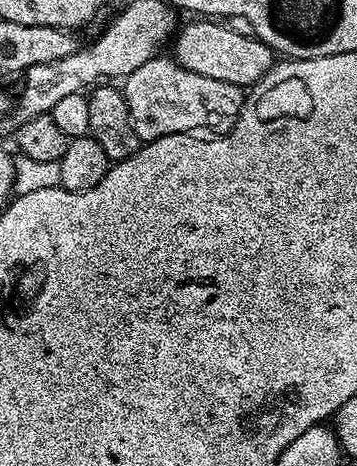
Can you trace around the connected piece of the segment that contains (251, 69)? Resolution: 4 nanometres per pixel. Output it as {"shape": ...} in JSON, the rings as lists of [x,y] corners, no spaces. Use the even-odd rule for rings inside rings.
{"shape":[[[210,18],[195,19],[195,24],[186,24],[177,29],[173,37],[173,59],[183,64],[196,74],[204,74],[204,78],[216,78],[220,82],[232,82],[239,86],[257,85],[264,74],[276,63],[276,53],[257,36],[244,37],[225,23],[215,22]]]}

